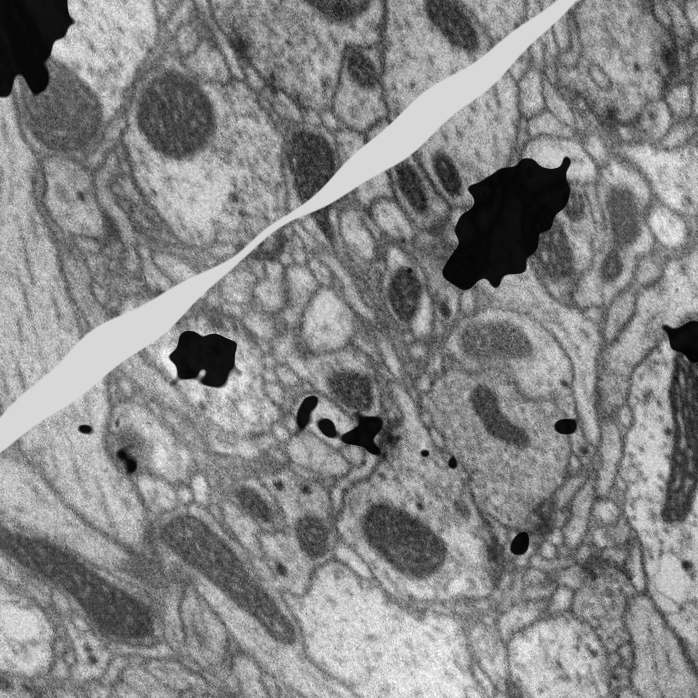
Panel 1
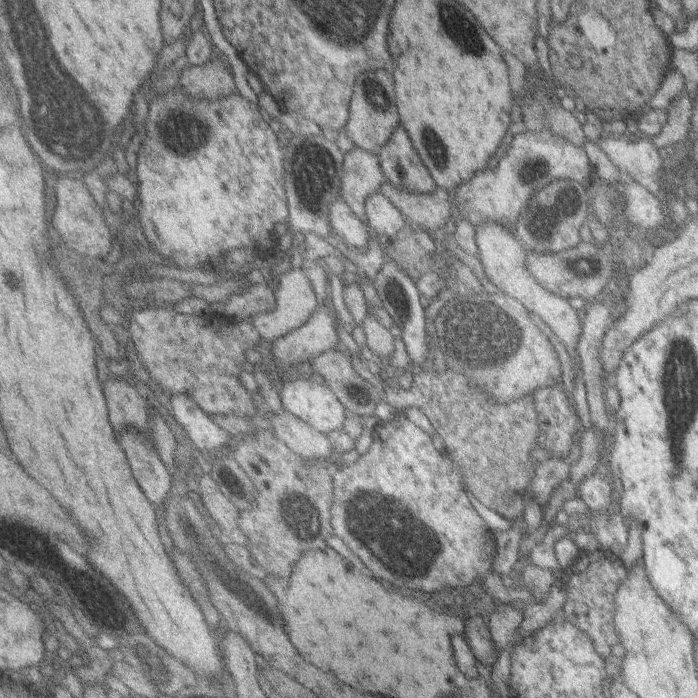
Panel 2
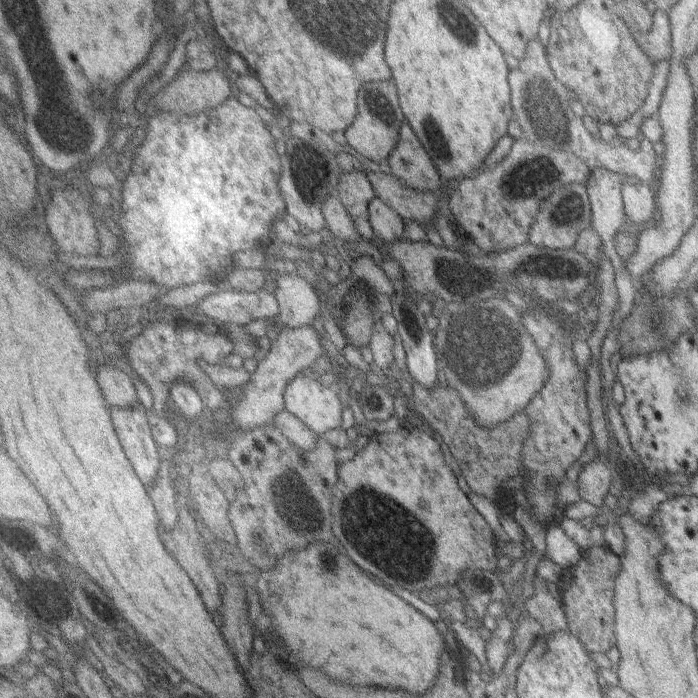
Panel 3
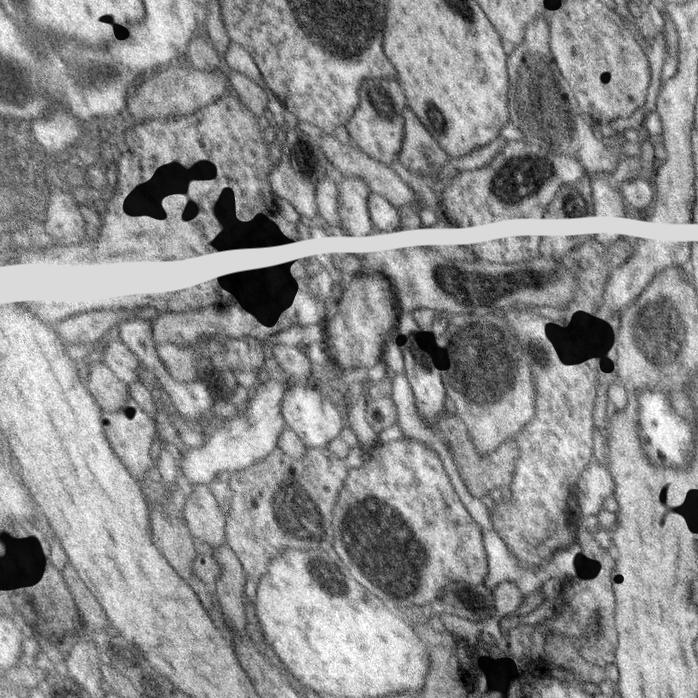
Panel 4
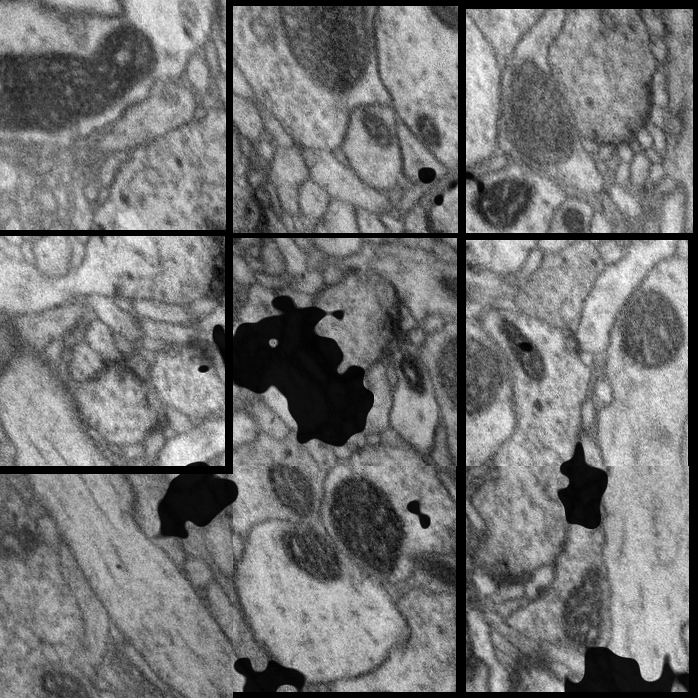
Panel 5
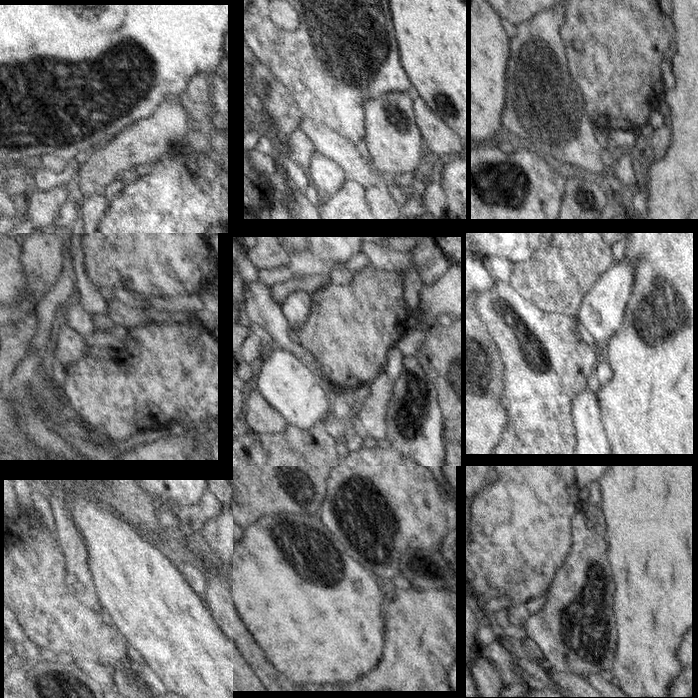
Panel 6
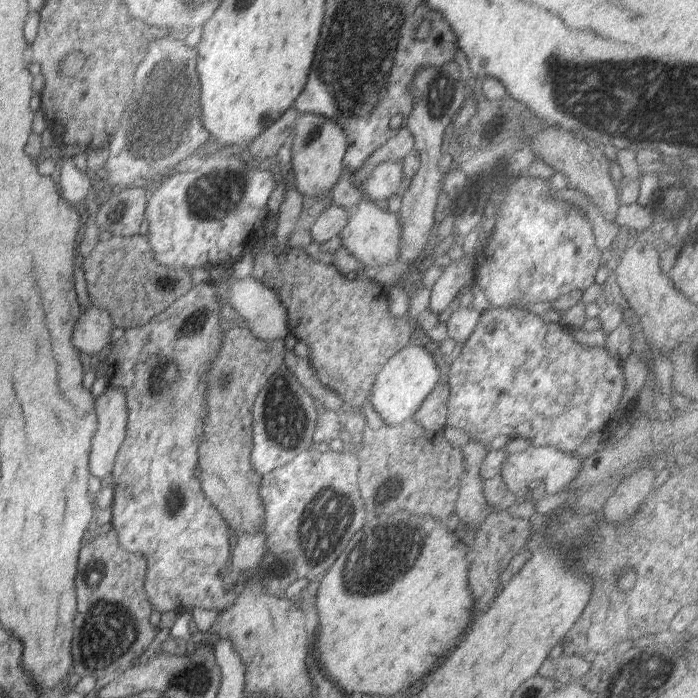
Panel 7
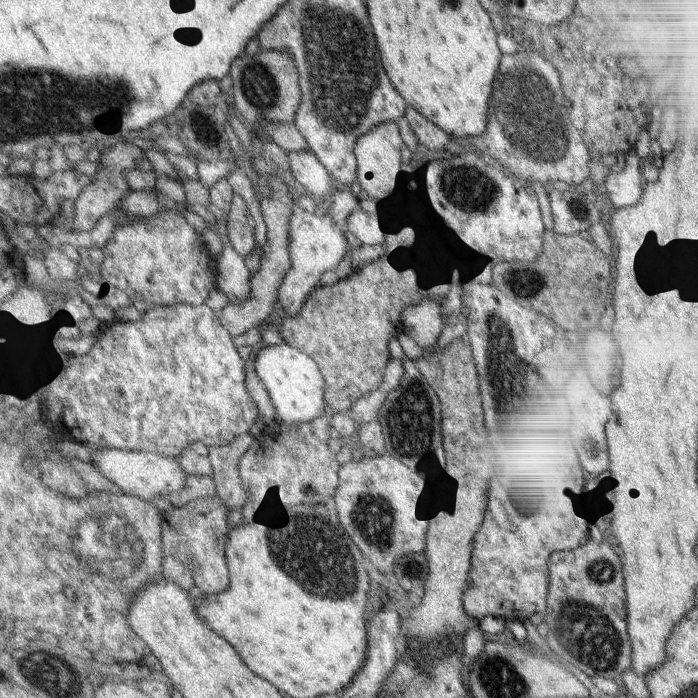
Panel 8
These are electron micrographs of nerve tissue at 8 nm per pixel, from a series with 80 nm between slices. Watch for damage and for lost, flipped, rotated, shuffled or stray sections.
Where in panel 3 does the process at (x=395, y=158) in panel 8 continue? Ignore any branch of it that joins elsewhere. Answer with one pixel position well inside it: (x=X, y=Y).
(x=375, y=134)

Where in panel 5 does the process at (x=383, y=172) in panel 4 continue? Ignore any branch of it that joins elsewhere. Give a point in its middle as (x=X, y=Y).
(x=341, y=183)

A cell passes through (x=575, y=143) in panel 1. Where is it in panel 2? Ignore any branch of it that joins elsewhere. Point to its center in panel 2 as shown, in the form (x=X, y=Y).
(x=537, y=159)

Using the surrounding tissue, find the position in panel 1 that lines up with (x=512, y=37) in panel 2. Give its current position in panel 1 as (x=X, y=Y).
(x=505, y=28)

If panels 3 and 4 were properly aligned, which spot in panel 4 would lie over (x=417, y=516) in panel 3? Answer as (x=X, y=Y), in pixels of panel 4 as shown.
(x=418, y=528)

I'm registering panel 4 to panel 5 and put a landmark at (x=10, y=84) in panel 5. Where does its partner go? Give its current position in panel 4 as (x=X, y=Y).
(x=16, y=76)

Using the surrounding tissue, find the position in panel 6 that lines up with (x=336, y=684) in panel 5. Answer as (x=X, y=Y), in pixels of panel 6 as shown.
(x=337, y=684)

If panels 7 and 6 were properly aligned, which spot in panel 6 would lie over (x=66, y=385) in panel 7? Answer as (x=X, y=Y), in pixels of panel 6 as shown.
(x=625, y=374)

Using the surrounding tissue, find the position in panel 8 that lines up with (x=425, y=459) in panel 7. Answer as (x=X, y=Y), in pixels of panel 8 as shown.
(x=272, y=459)

